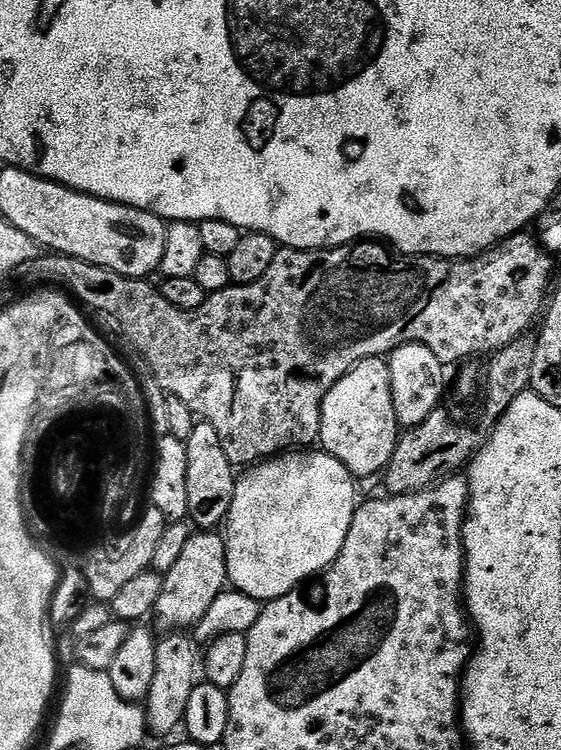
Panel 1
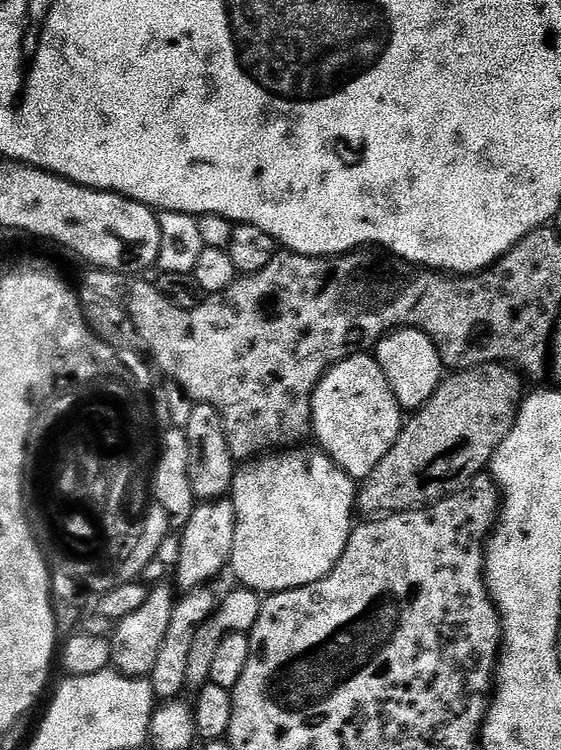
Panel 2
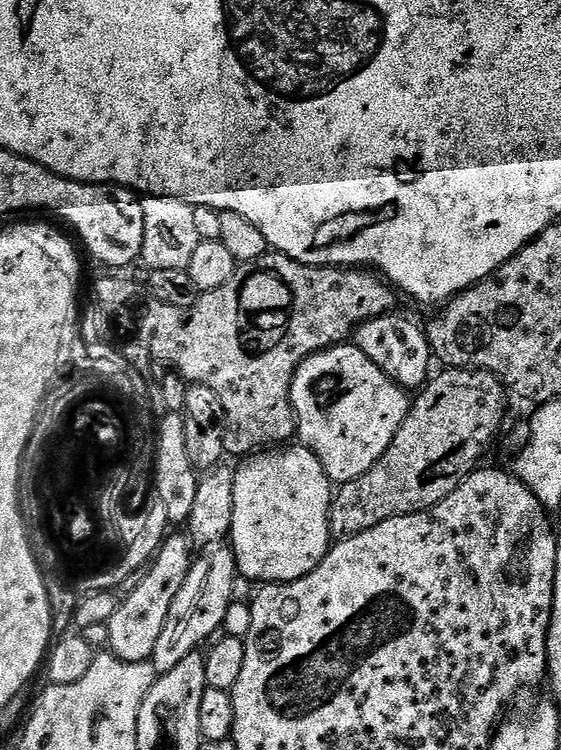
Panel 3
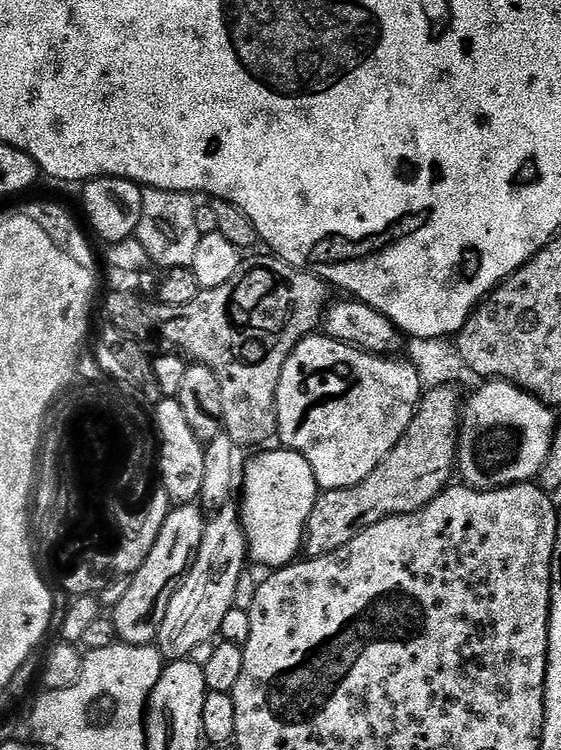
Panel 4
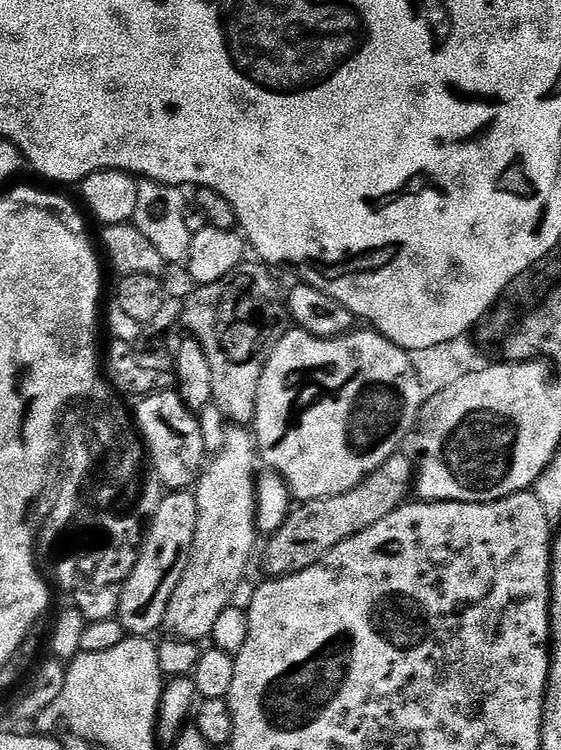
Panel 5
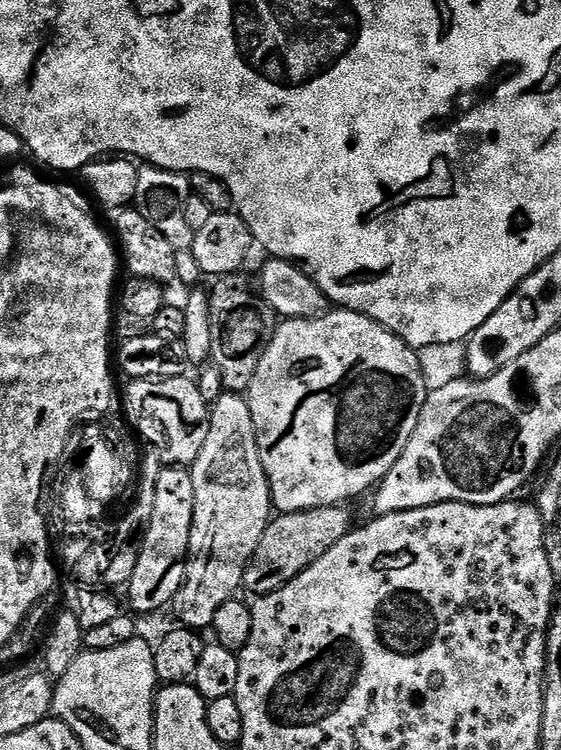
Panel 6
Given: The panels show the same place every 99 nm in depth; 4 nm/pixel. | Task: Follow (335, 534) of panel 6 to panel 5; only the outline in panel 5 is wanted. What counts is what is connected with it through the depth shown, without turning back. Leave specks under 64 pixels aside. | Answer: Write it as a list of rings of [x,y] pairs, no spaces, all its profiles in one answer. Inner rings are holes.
[[[405,454],[389,458],[378,470],[371,472],[358,486],[342,494],[334,494],[317,500],[305,500],[289,511],[283,526],[267,537],[268,545],[264,548],[264,568],[269,577],[289,576],[306,566],[314,566],[334,546],[370,530],[374,522],[382,522],[409,499],[414,488],[414,460]]]

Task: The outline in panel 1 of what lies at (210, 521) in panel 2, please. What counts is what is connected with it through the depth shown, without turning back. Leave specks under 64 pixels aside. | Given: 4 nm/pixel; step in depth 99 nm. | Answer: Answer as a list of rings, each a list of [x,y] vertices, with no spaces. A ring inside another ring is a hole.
[[[197,531],[186,542],[178,562],[168,572],[163,573],[162,595],[158,598],[154,613],[157,624],[155,627],[161,633],[171,634],[177,630],[195,629],[196,623],[204,617],[206,610],[210,610],[214,598],[226,591],[228,563],[224,542],[225,537],[219,531]]]

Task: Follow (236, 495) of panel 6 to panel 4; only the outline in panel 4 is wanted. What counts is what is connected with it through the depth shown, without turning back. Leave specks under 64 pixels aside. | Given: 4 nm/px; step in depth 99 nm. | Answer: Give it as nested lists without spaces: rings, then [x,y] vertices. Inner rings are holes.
[[[232,502],[223,504],[207,517],[192,567],[180,581],[179,590],[170,598],[170,606],[166,606],[166,618],[162,618],[160,632],[155,639],[165,661],[184,660],[207,640],[217,639],[215,636],[220,628],[225,627],[226,614],[230,614],[237,603],[236,591],[244,576],[244,563],[249,563],[249,560],[248,540],[244,537],[237,505]]]

